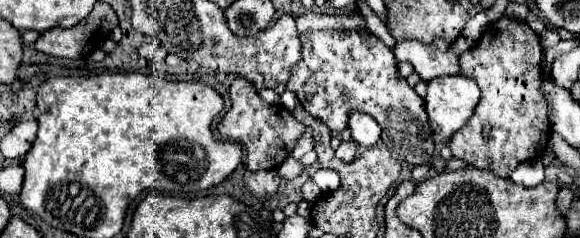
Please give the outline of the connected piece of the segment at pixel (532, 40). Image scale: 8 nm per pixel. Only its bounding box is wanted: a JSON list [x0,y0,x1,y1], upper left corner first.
[450,16,550,178]

